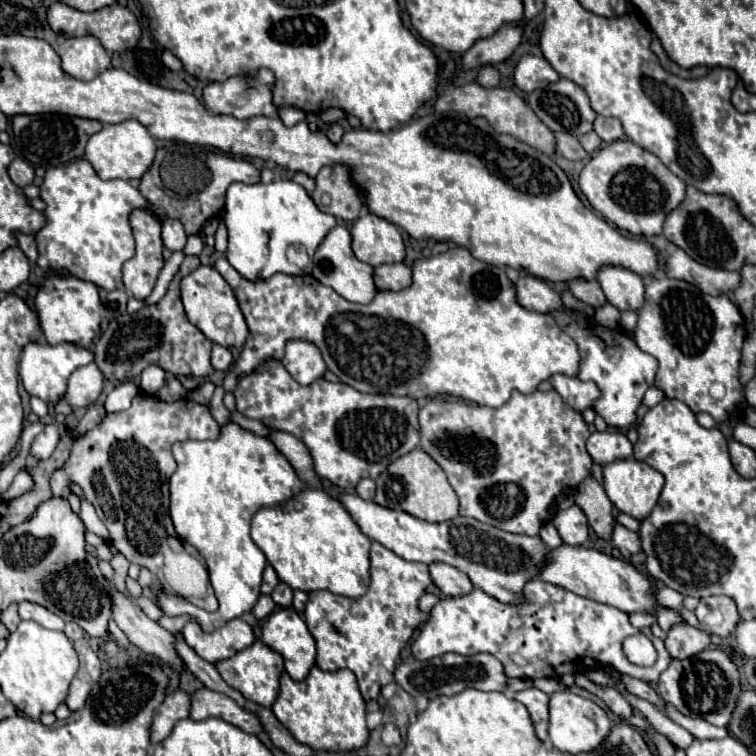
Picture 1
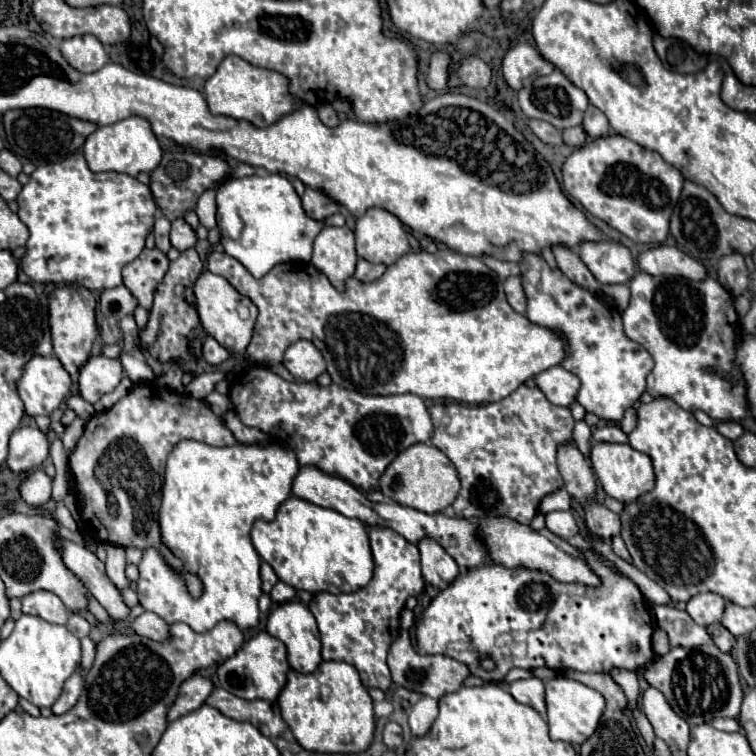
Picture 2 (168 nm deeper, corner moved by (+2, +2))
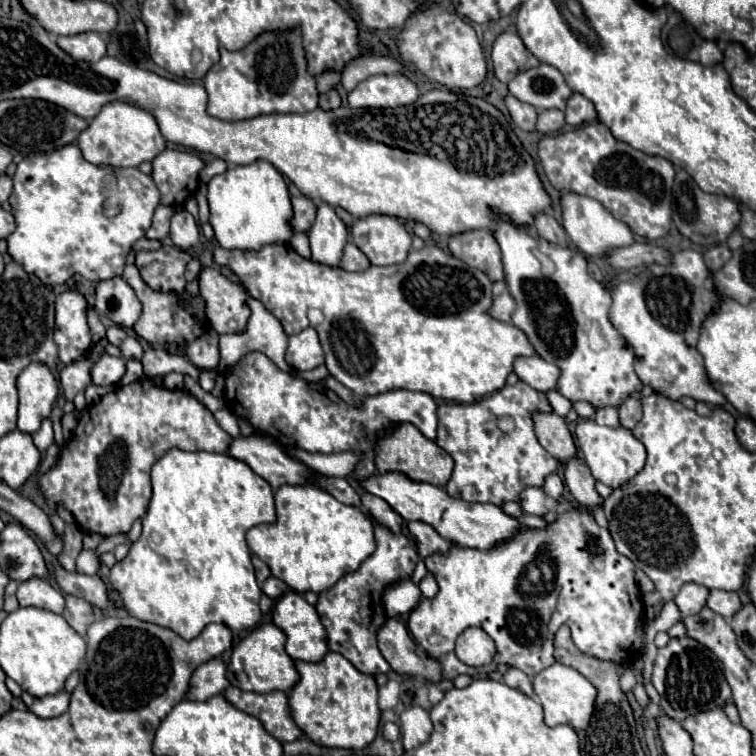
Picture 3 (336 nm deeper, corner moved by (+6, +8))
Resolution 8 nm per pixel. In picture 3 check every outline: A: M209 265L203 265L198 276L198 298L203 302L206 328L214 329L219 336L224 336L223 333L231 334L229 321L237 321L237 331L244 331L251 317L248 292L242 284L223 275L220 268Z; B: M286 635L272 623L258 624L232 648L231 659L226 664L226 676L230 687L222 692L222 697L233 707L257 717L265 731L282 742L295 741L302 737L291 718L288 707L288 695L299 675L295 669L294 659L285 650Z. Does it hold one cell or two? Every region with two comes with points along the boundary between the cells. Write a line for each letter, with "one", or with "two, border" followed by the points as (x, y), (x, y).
A: one
B: two, border (230, 686), (254, 692), (283, 690), (286, 693)

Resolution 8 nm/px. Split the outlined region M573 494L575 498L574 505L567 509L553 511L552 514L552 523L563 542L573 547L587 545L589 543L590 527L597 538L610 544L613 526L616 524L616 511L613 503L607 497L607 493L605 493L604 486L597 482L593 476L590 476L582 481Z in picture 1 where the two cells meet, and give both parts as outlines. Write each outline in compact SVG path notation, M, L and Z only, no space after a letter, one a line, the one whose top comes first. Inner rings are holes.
M590 476L582 481L573 494L576 505L585 513L594 534L610 544L613 526L616 524L616 511L605 493L604 486Z
M579 505L553 511L552 523L566 545L584 546L589 543L588 519Z

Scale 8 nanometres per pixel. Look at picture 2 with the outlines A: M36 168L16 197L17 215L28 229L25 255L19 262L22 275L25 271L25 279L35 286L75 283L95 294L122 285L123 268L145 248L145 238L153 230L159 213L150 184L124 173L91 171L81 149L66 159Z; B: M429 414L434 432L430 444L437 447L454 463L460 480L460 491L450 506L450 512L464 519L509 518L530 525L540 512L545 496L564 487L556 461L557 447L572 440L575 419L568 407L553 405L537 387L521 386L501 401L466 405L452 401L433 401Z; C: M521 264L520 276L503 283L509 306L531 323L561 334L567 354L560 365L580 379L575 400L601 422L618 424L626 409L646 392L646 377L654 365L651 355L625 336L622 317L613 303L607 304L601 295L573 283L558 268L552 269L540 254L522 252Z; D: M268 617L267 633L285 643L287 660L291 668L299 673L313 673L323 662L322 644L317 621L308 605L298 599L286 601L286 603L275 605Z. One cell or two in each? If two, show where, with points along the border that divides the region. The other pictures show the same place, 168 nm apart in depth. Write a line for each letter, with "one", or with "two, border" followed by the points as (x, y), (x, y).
A: one
B: one
C: two, border (520, 275), (521, 286), (526, 299), (524, 313)
D: one

